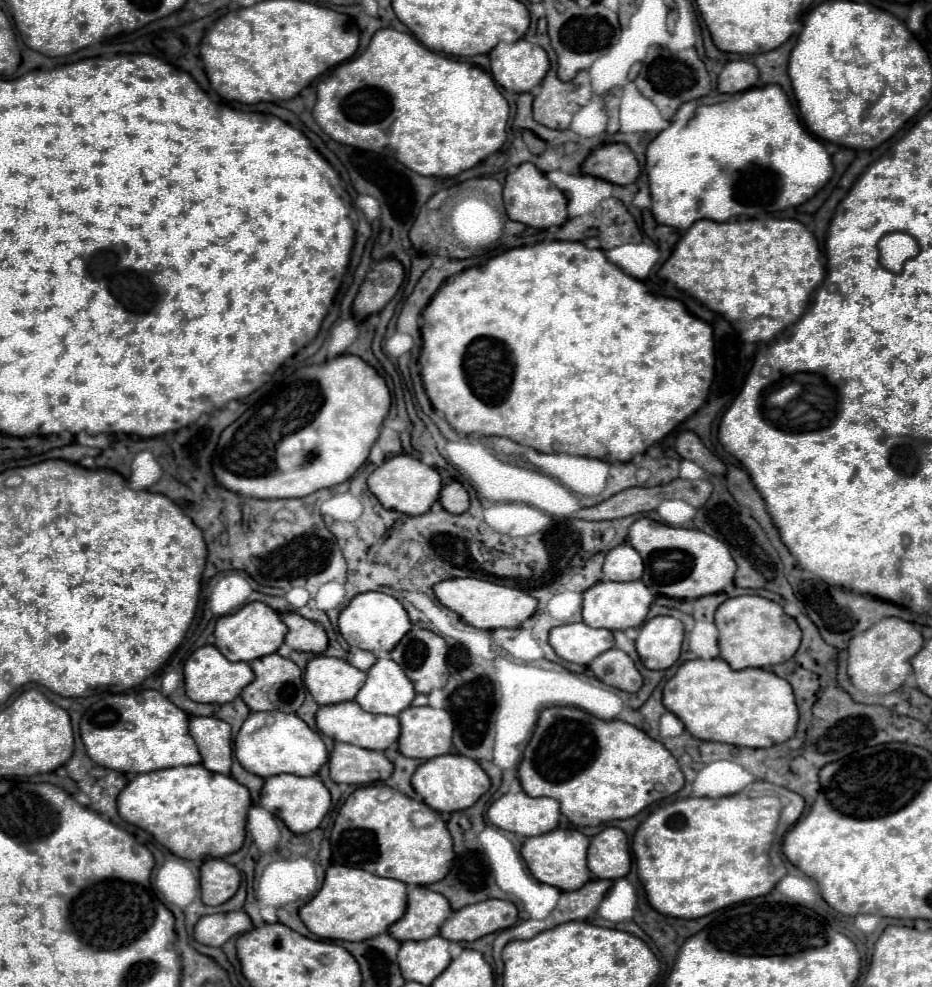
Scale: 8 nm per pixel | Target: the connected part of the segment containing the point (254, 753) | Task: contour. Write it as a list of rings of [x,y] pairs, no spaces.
[[[251,712],[235,738],[235,758],[247,772],[261,778],[283,772],[295,776],[315,776],[327,762],[327,748],[321,736],[311,730],[297,714]]]

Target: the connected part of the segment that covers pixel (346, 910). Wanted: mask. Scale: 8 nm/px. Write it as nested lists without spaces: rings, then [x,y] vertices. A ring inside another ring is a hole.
[[[331,864],[325,870],[325,882],[321,890],[305,906],[299,908],[299,916],[305,926],[319,938],[359,942],[385,934],[389,926],[405,914],[405,908],[407,894],[403,882],[373,876],[361,868]]]

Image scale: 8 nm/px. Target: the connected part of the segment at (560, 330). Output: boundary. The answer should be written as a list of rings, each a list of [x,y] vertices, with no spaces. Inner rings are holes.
[[[539,242],[533,246],[519,246],[505,250],[499,256],[493,256],[485,266],[473,266],[461,274],[452,276],[443,282],[435,292],[433,300],[423,312],[423,348],[419,356],[423,388],[435,410],[445,414],[445,420],[463,434],[481,434],[481,436],[505,436],[517,444],[535,448],[537,452],[565,452],[575,456],[591,456],[607,462],[629,462],[633,456],[647,452],[653,444],[663,440],[675,426],[701,408],[705,402],[713,372],[713,330],[707,322],[689,314],[687,308],[665,296],[655,296],[647,286],[625,274],[621,268],[611,264],[603,250],[587,248],[583,242]]]

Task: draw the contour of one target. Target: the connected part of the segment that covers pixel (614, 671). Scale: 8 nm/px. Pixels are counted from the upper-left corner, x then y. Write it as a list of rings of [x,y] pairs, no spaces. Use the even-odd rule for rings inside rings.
[[[617,648],[599,654],[589,668],[601,682],[625,692],[637,692],[643,684],[643,678],[635,668],[633,660],[623,650]]]

